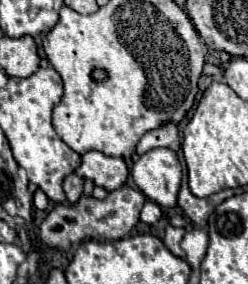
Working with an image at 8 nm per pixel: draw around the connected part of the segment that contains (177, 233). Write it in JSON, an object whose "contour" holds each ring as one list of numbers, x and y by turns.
{"contour":[[169,225,166,228,165,237,163,239,164,245,177,257,185,260,186,256,182,248,180,247,180,241,186,233,184,228,175,228]]}

